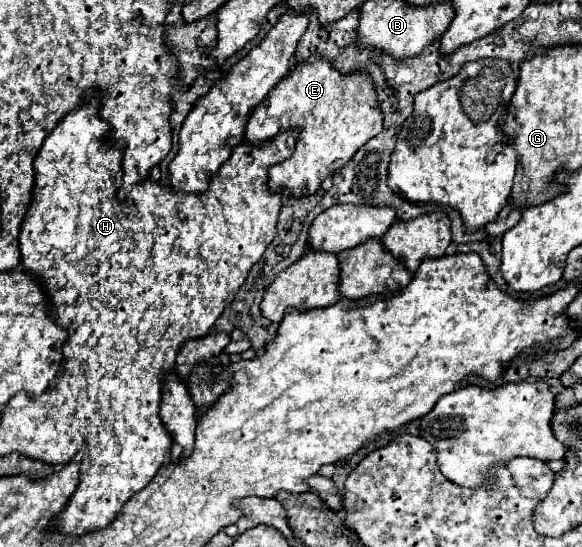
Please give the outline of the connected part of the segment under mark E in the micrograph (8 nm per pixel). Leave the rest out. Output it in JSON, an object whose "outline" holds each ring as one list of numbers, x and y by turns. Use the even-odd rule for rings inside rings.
{"outline":[[311,55,305,63,297,63,289,71,285,81,275,85,275,89,271,89,271,93,267,93,267,97,255,109,255,113,251,113,247,129,245,129,245,139,253,145,261,145,263,141,275,137,275,133,281,133,281,131,287,131,293,127,301,129,297,145,295,145,295,153,287,161,277,163,269,169,269,187,271,189,279,189,279,187,289,189,291,195,303,197,303,195,315,193,321,187,321,183,325,181,325,177,329,177,337,169,341,169,355,155,355,151,361,145,365,145,371,137,375,137,383,129,383,113,377,107,377,95,375,95,371,77,361,71,339,73,323,55]]}

